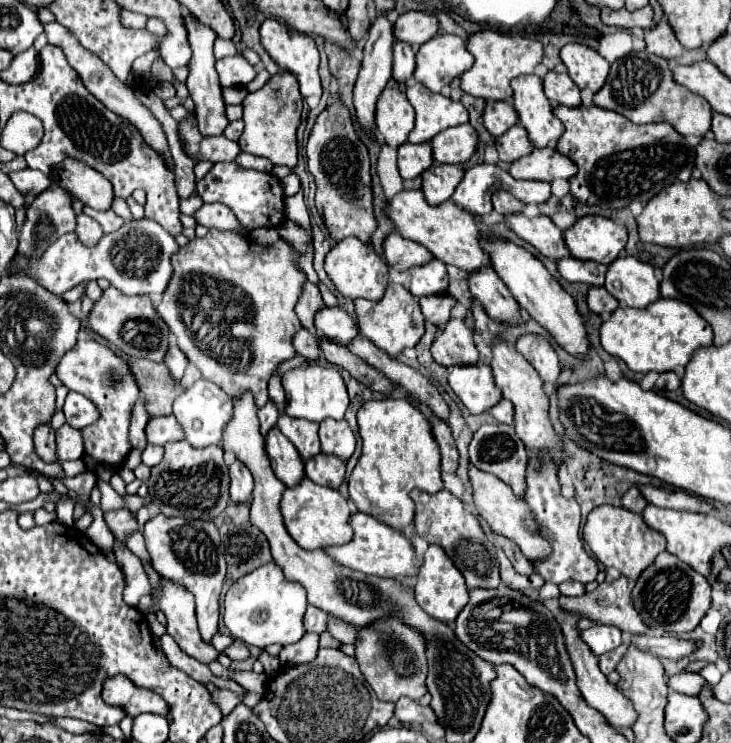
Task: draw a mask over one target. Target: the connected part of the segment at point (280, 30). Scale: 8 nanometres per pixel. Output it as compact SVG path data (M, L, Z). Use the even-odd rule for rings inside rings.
M265 19L265 23L259 29L259 35L261 35L261 45L269 53L269 57L283 71L289 71L291 75L295 75L295 79L301 85L301 95L303 97L311 97L311 95L321 97L321 81L319 81L319 73L317 73L319 51L317 51L317 45L315 45L313 37L309 37L305 33L297 33L295 29L287 27L285 23L281 23L277 19Z

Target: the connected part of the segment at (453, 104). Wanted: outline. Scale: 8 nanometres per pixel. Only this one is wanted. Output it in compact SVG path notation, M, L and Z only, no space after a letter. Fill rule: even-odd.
M421 83L409 85L405 95L417 115L415 127L409 133L411 143L431 141L443 129L469 123L469 113L459 101L443 97L441 93L433 93Z

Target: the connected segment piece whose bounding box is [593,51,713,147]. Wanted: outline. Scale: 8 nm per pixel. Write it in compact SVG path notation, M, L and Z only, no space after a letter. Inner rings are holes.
M633 51L611 65L611 73L601 91L593 97L595 105L621 113L635 125L645 123L669 123L681 133L687 147L695 147L711 127L711 107L703 97L689 93L673 81L671 69L665 59L649 55L647 51Z

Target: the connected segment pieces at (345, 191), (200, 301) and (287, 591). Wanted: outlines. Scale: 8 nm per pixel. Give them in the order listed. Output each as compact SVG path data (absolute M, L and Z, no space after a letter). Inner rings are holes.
M333 95L333 105L327 107L315 121L315 127L307 141L307 165L309 173L315 179L315 207L323 217L329 237L341 241L349 235L357 237L363 243L371 243L371 235L377 229L373 213L373 189L369 173L369 155L367 147L359 141L351 115L339 97Z
M209 229L209 233L199 241L189 241L185 247L179 247L177 257L173 257L173 277L157 305L157 313L169 325L179 349L201 371L201 375L219 383L233 399L251 391L257 407L269 401L267 383L277 373L279 365L295 357L291 337L301 329L295 305L305 275L293 265L293 255L293 249L283 241L263 247L239 233Z
M277 563L261 565L253 573L237 579L225 595L225 615L223 621L231 635L247 645L265 649L271 643L289 645L297 643L305 635L303 613L307 607L305 589L299 583L287 581Z

